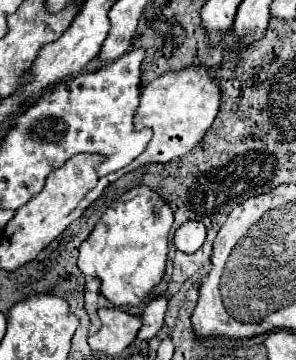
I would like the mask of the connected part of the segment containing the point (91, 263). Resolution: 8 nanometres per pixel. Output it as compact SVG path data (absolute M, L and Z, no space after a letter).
M135 186L115 202L107 206L103 216L97 220L93 232L79 248L79 270L93 278L85 284L85 310L91 318L89 334L95 334L101 328L97 316L97 298L99 298L99 280L101 294L115 306L137 306L153 294L155 286L165 274L167 260L167 236L173 224L173 212L163 202L163 198L147 186Z

